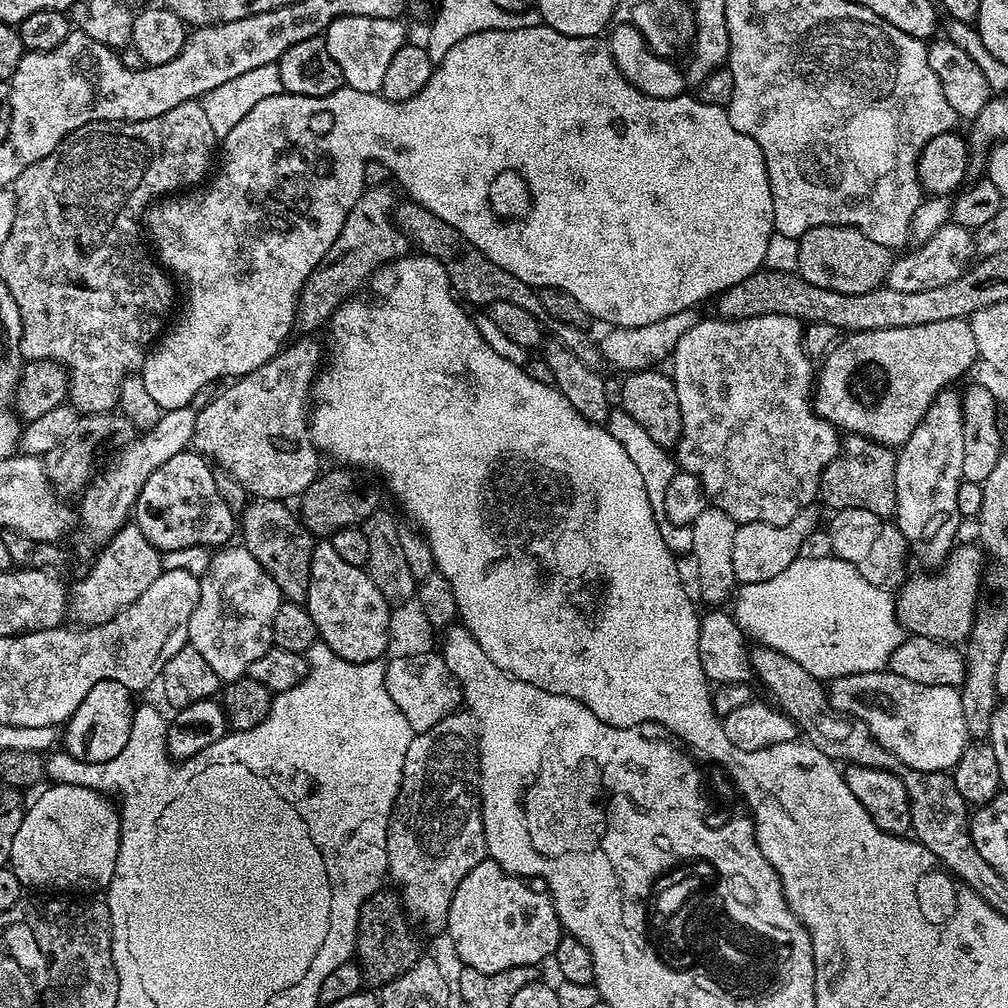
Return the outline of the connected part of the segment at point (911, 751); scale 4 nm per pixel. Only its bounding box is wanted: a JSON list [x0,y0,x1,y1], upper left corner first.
[826,670,970,772]

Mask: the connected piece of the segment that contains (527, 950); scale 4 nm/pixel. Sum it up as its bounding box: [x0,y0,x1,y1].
[446,858,562,974]

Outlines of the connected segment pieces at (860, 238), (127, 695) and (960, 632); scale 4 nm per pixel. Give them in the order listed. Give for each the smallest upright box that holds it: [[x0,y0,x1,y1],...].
[[796,226,894,294],[62,680,133,764],[895,543,982,646]]

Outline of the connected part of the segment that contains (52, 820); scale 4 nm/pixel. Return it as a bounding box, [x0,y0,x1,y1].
[10,784,120,894]

